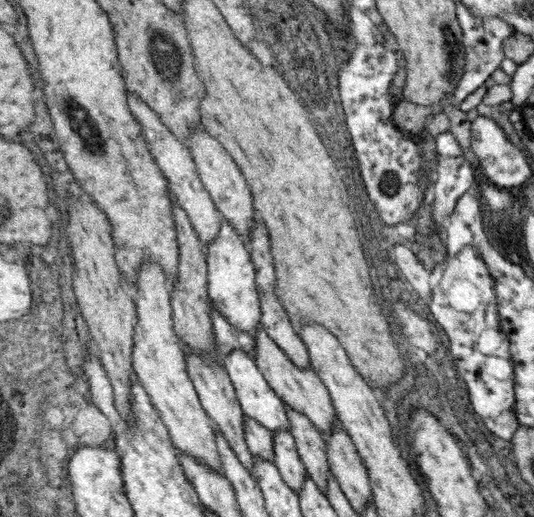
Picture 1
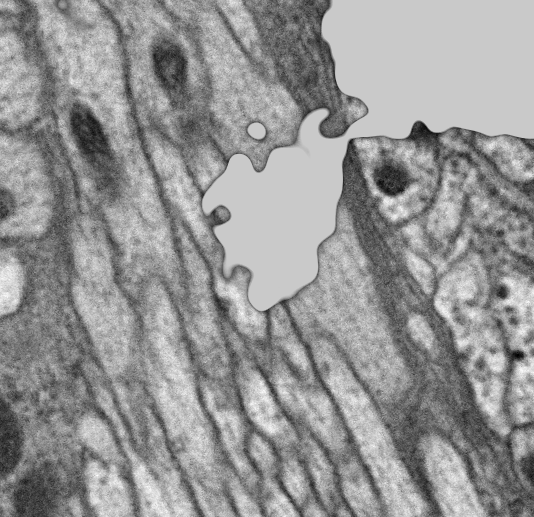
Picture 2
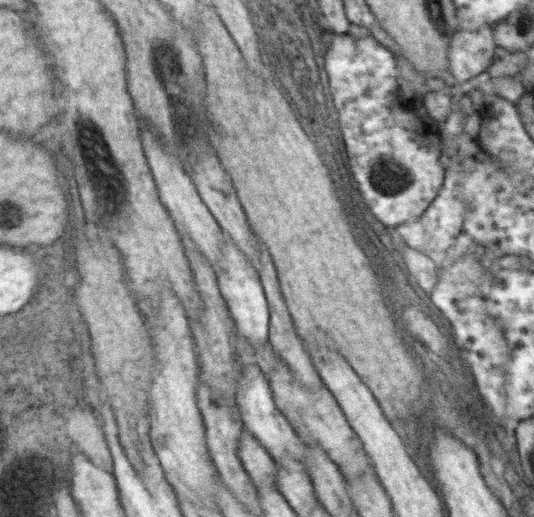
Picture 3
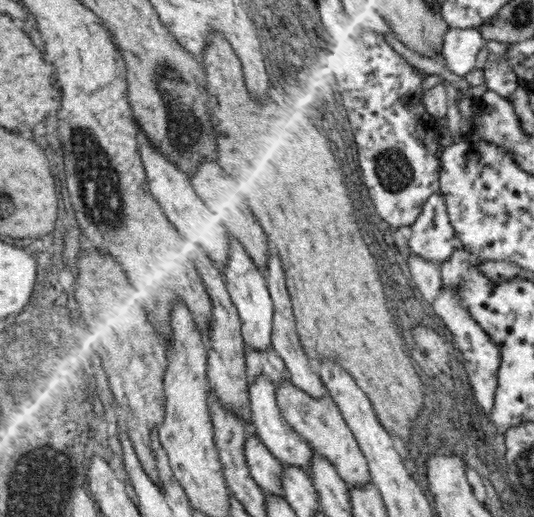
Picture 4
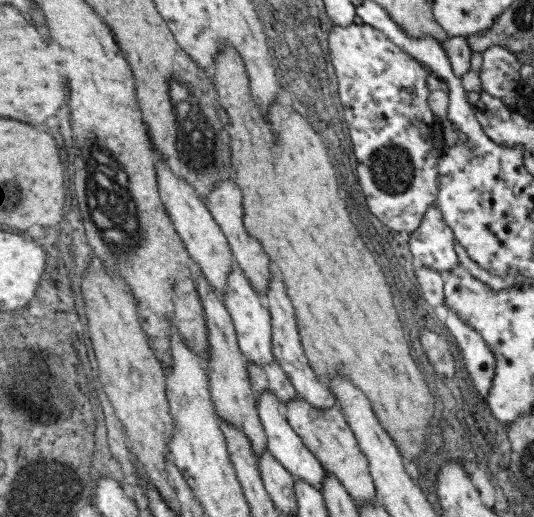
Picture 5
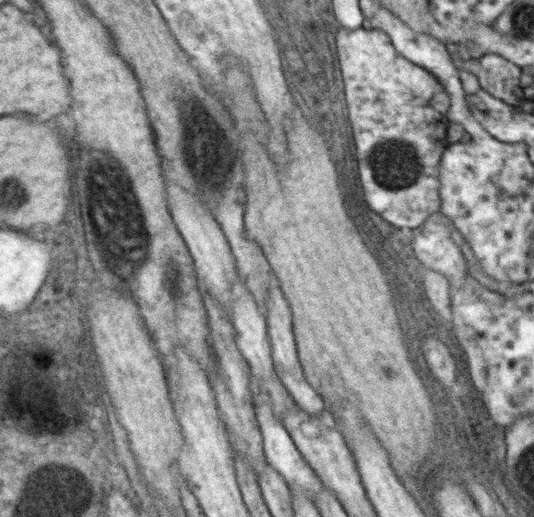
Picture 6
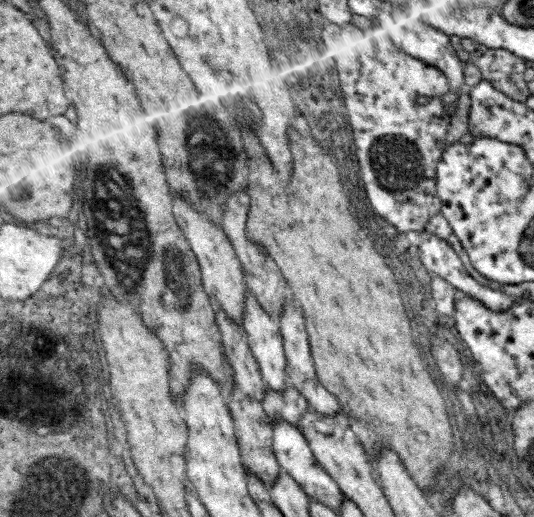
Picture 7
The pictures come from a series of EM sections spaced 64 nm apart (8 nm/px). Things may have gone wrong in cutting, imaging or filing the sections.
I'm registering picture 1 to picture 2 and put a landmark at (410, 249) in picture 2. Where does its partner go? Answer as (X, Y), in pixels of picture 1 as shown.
(407, 253)

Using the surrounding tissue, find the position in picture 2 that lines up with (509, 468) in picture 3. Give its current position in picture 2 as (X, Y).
(501, 473)

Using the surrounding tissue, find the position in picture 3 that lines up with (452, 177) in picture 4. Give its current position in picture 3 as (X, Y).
(460, 180)

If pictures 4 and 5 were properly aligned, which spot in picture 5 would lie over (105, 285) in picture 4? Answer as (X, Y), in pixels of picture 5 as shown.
(105, 283)

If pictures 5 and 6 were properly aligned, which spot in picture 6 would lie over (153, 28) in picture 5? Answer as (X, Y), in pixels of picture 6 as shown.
(155, 28)

